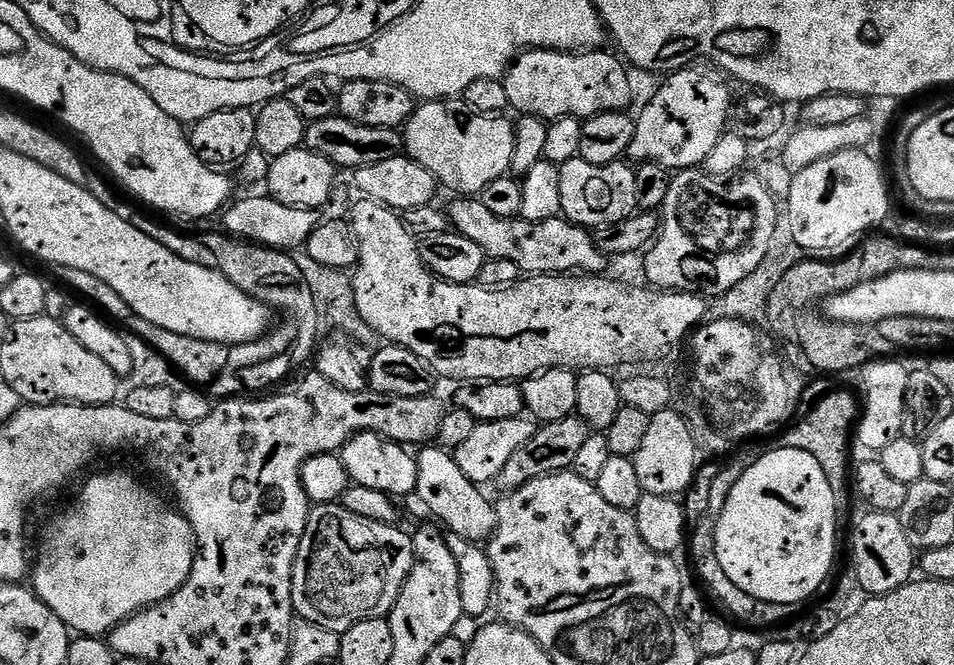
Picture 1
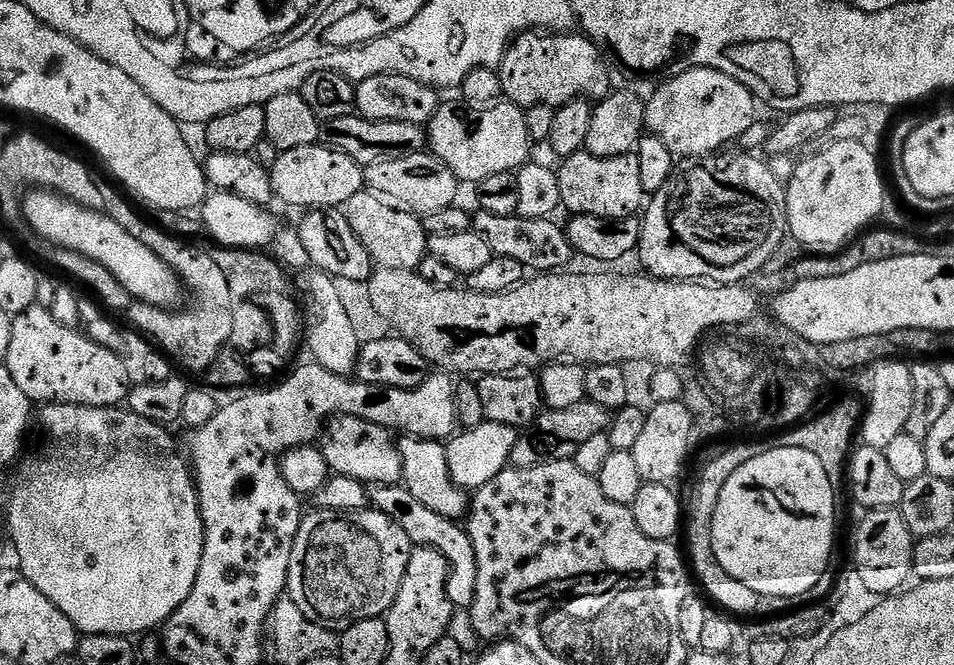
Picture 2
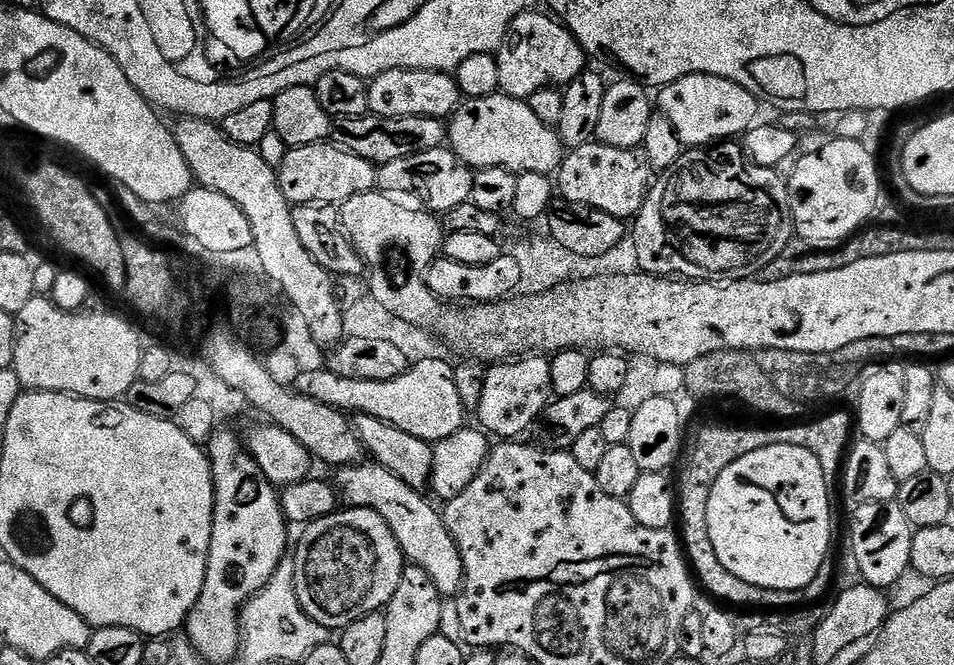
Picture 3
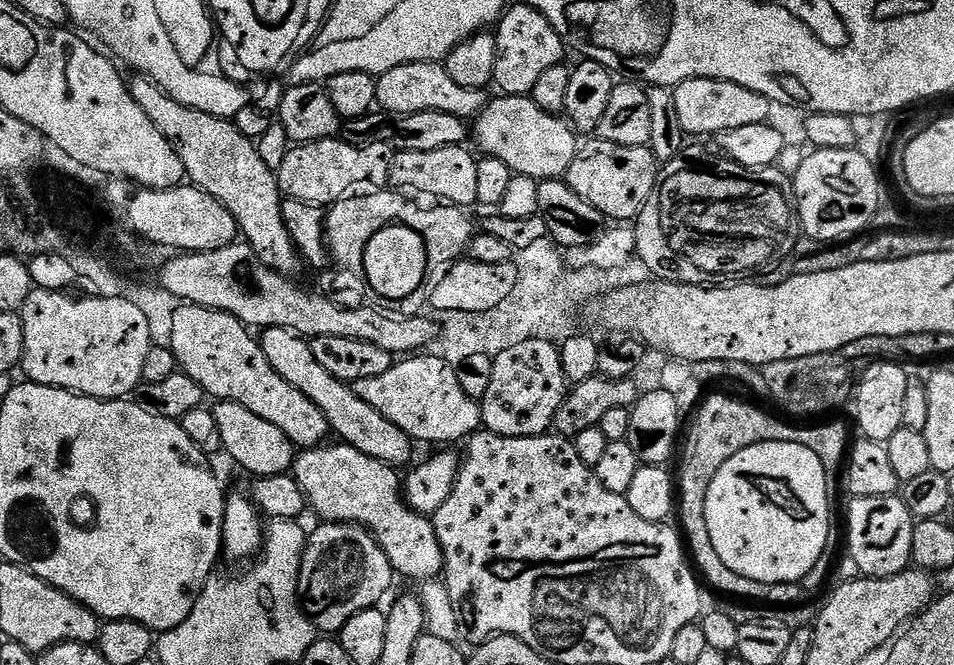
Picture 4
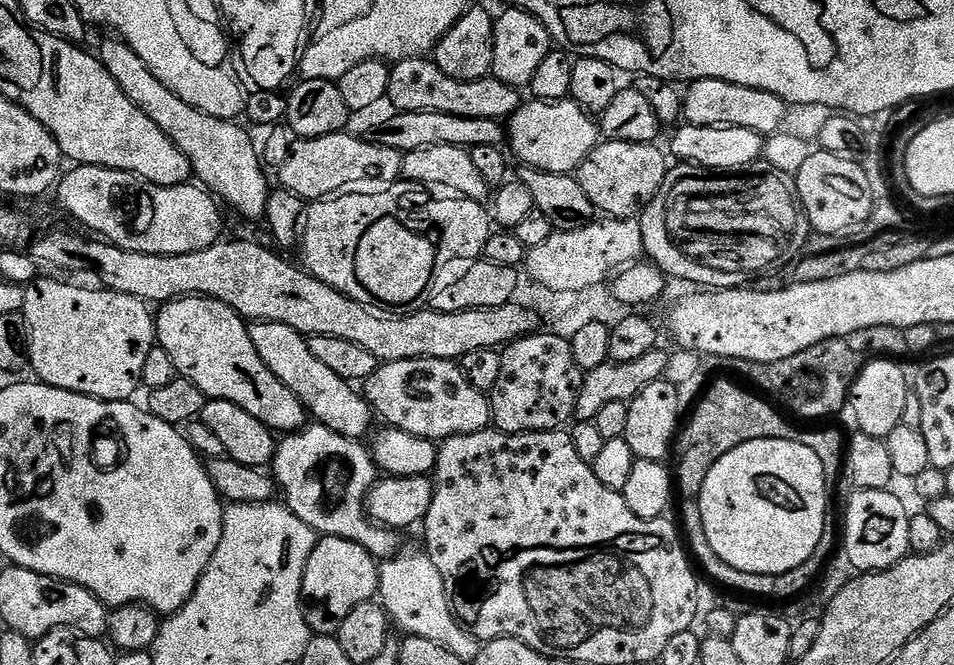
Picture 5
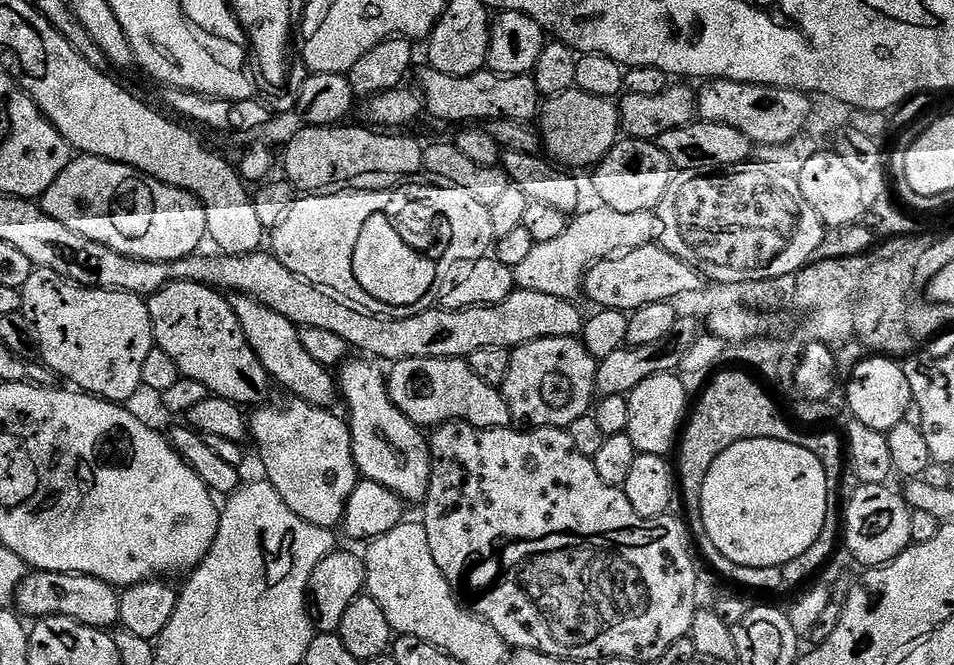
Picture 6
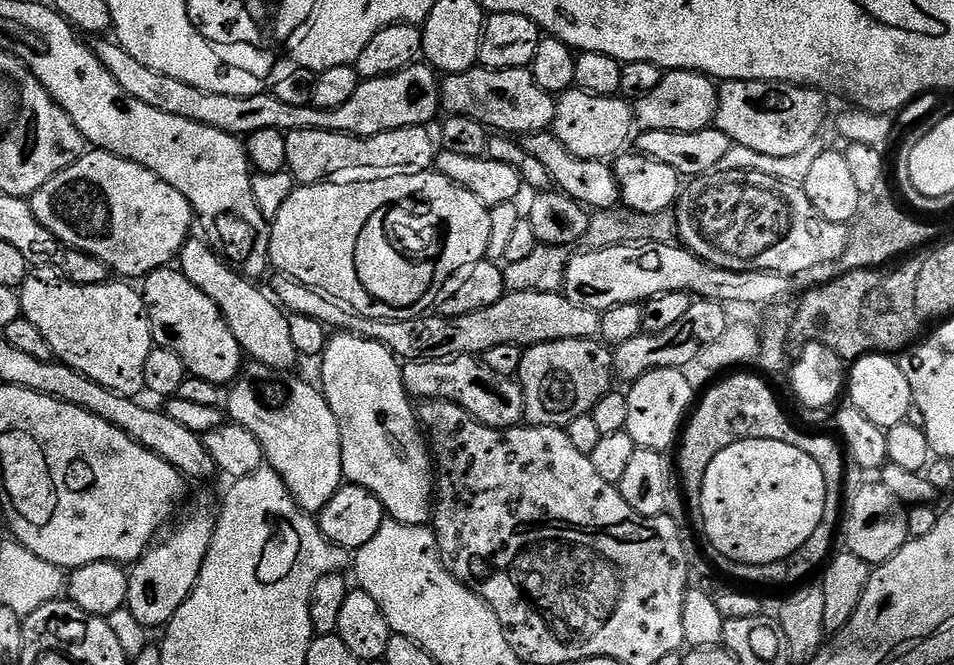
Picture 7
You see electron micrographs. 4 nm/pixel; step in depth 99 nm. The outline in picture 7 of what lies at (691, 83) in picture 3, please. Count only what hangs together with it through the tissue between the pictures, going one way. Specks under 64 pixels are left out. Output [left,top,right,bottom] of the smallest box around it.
[714,80,826,158]

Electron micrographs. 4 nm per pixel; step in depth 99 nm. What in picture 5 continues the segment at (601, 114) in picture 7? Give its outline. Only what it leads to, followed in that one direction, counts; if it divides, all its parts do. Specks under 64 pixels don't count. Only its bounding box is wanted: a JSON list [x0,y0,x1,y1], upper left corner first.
[506,98,602,175]

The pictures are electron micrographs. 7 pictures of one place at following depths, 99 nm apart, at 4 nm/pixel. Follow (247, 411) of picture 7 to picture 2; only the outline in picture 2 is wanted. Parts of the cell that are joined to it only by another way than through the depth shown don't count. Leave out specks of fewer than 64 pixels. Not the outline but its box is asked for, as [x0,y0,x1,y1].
[370,486,478,609]

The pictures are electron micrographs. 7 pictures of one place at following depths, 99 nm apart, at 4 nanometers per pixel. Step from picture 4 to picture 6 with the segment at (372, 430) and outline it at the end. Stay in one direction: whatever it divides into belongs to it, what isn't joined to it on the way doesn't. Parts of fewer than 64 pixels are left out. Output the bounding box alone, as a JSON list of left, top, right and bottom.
[230,294,338,409]

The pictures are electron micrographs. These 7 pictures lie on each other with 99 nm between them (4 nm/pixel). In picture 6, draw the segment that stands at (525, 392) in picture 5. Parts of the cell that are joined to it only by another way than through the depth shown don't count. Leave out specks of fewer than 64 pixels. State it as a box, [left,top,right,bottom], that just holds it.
[502,336,598,430]

